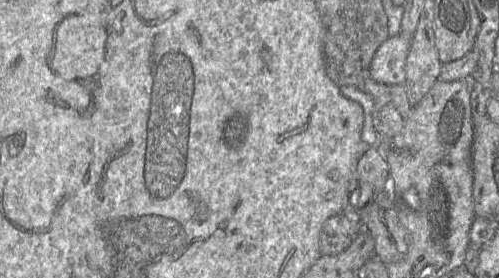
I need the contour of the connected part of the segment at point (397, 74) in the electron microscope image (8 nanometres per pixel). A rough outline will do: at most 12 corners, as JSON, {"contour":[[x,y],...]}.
{"contour":[[388,37],[373,57],[372,77],[405,84],[410,39]]}

